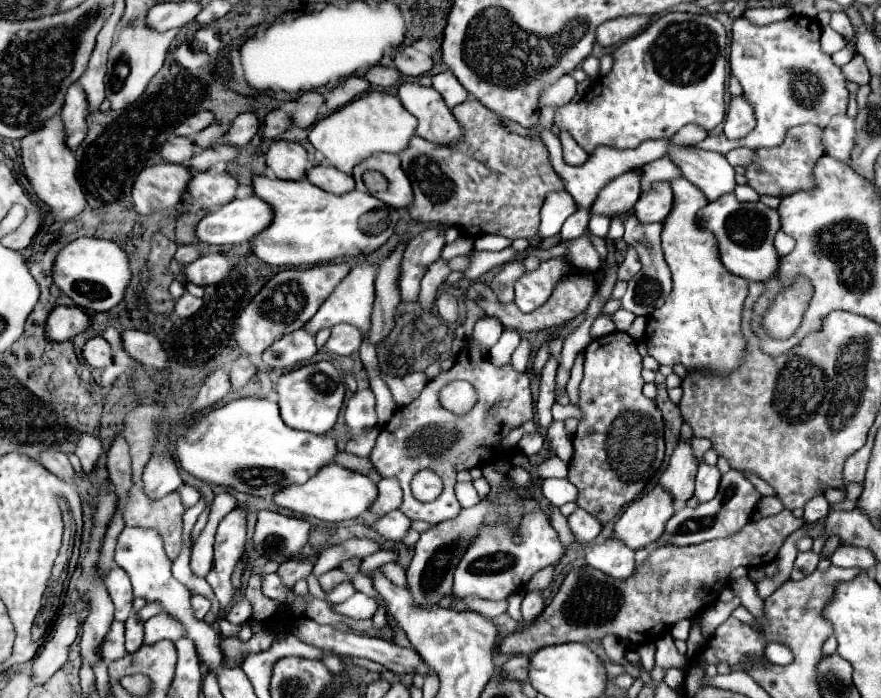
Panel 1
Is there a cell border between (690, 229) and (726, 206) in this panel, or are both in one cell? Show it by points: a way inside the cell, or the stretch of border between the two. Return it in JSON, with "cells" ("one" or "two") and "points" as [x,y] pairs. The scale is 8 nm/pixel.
{"cells":"two","points":[[709,201],[698,213],[700,226],[708,229],[714,235],[719,257],[724,268],[736,276],[747,279],[747,281]]}

